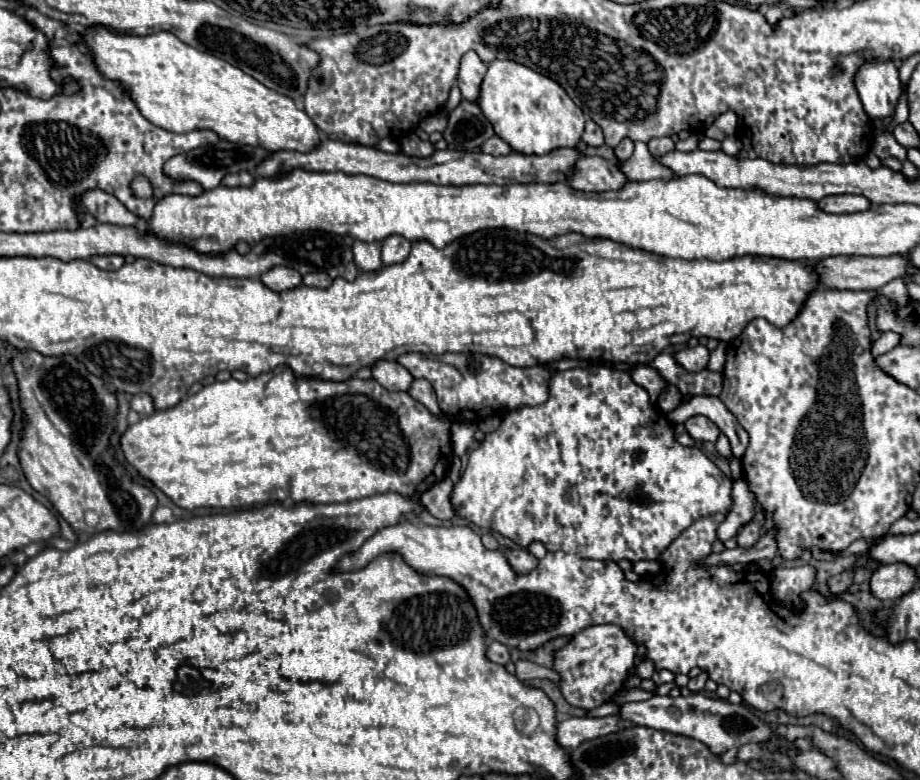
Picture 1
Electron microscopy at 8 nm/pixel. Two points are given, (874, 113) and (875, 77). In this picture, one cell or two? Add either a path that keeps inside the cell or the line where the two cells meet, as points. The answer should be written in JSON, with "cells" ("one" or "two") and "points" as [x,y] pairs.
{"cells":"one","points":[[873,111]]}

